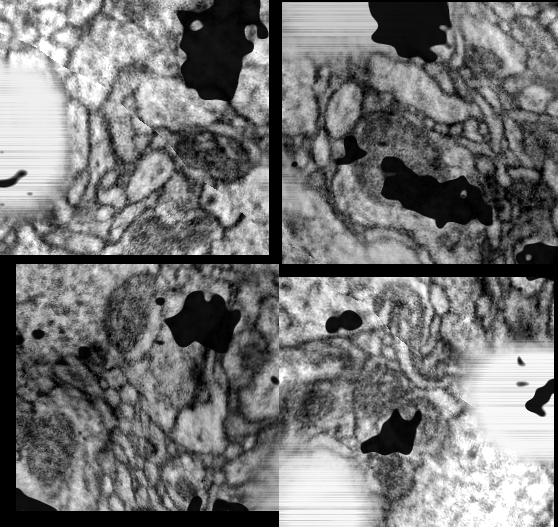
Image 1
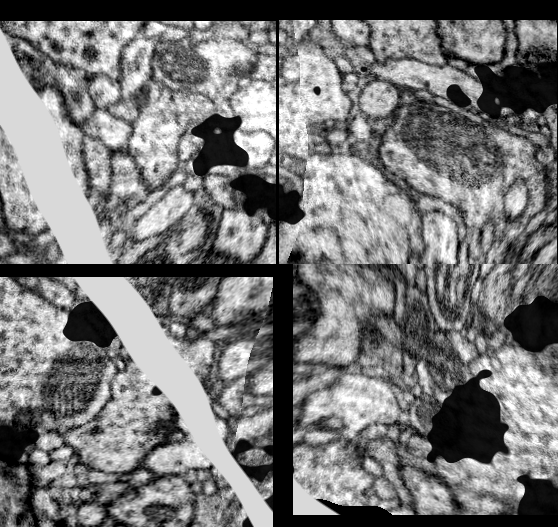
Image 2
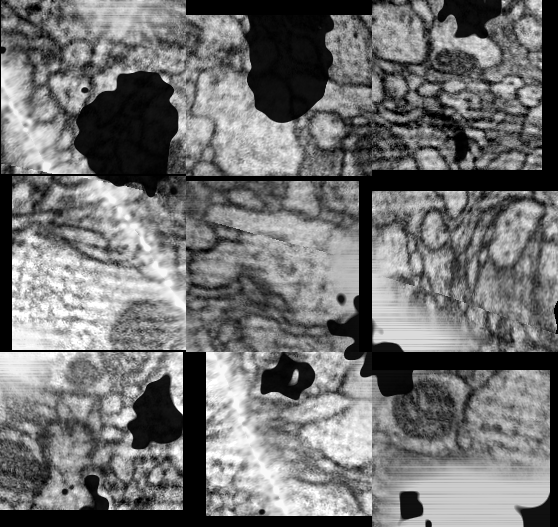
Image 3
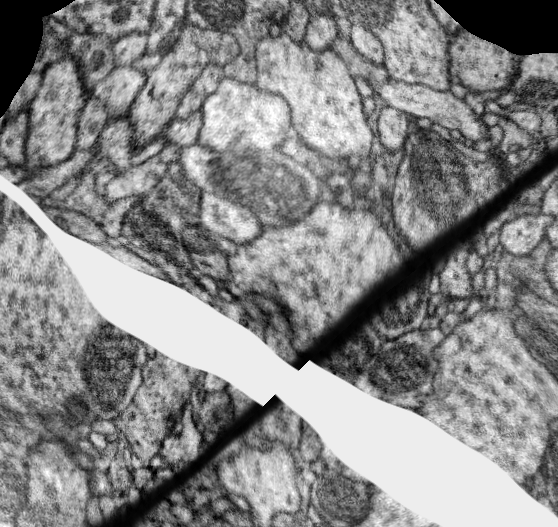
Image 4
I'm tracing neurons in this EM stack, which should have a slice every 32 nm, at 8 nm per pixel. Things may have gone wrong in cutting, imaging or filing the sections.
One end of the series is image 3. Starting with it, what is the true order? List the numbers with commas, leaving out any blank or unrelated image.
3, 4, 2, 1

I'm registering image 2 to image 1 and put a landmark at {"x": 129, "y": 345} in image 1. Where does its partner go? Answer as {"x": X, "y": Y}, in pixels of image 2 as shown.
{"x": 68, "y": 410}

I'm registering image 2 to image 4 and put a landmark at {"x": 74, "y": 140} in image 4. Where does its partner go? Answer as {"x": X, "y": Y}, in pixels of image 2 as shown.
{"x": 87, "y": 177}

